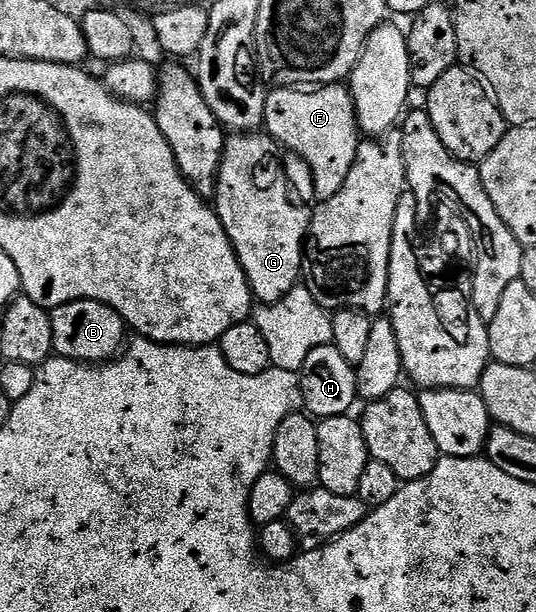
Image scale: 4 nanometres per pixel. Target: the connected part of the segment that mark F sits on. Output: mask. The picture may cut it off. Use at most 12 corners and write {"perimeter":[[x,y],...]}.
{"perimeter":[[341,84],[278,88],[264,131],[297,153],[317,200],[357,157],[353,95]]}

